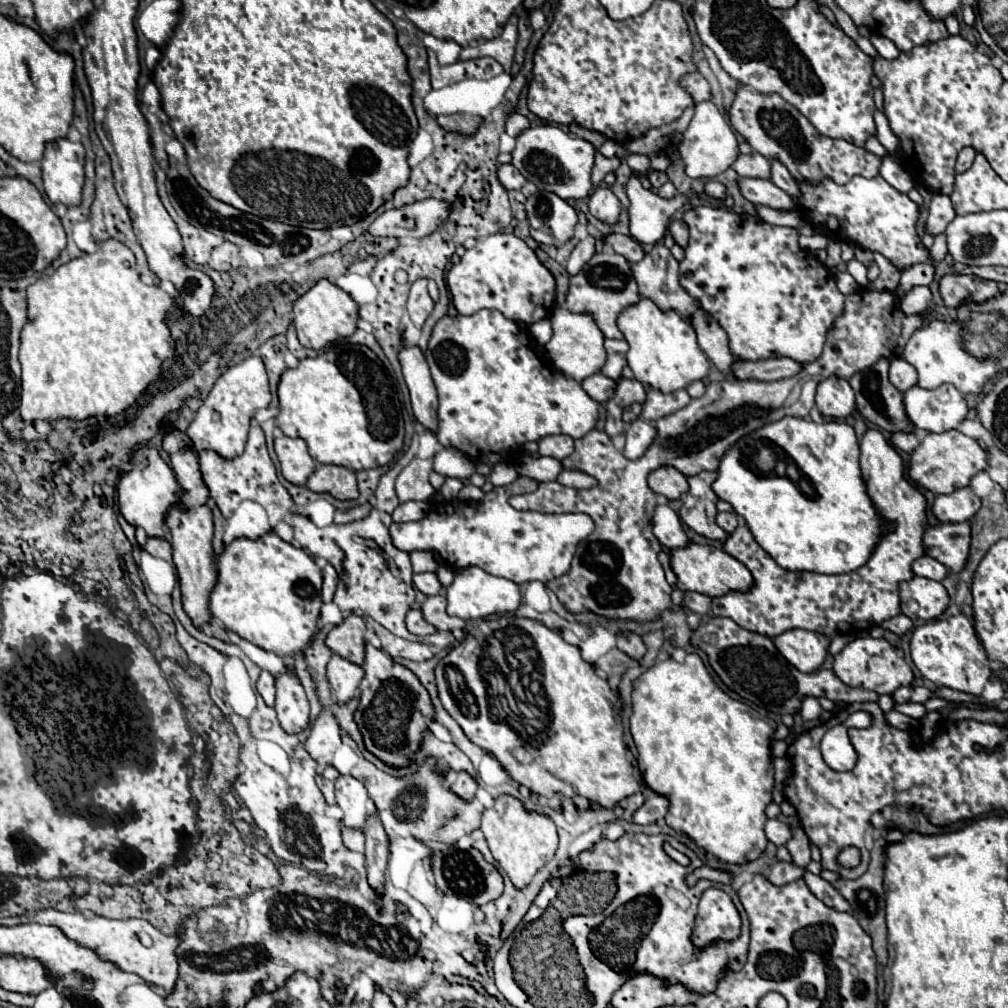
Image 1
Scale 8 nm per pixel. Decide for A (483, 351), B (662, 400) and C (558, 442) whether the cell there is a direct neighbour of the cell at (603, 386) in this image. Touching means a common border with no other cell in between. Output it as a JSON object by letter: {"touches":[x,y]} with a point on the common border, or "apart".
{"A":{"touches":[588,394]},"B":"apart","C":"apart"}

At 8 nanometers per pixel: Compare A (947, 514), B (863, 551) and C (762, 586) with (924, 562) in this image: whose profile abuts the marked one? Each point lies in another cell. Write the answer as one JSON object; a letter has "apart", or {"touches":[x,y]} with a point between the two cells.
{"A":"apart","B":"apart","C":{"touches":[914,561]}}

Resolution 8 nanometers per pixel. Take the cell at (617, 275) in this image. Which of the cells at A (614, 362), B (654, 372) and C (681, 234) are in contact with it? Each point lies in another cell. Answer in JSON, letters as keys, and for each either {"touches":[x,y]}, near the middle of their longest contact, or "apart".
{"A":{"touches":[614,338]},"B":{"touches":[620,313]},"C":"apart"}

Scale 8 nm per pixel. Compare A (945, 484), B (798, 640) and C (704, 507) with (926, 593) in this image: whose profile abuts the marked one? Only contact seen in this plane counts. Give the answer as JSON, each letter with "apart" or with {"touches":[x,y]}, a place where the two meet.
{"A":"apart","B":"apart","C":"apart"}

